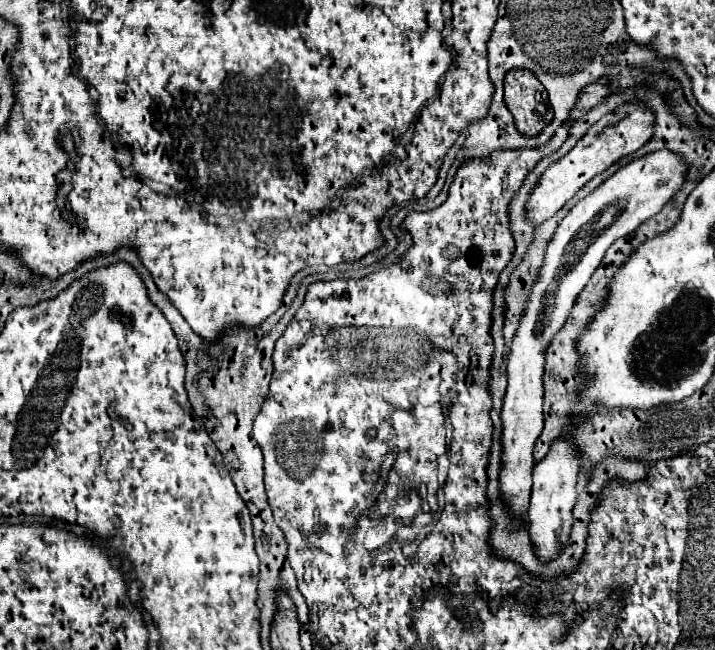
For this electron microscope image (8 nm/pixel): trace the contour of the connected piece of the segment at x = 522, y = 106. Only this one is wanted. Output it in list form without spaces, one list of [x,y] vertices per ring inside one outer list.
[[[511,70],[511,74],[505,76],[505,104],[515,118],[515,126],[519,130],[519,134],[523,134],[523,136],[541,134],[543,128],[553,120],[553,110],[547,102],[547,90],[527,70]]]

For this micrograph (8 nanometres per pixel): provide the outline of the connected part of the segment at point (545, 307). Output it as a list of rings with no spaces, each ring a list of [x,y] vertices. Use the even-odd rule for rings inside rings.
[[[659,150],[659,152],[647,154],[643,158],[637,158],[637,160],[629,162],[627,166],[619,168],[613,176],[609,176],[603,184],[599,184],[589,196],[579,200],[569,210],[569,214],[561,220],[559,228],[555,230],[553,238],[549,240],[549,244],[545,248],[543,266],[539,268],[537,278],[531,282],[531,286],[527,290],[525,308],[521,312],[519,326],[517,326],[515,336],[513,336],[513,344],[511,344],[509,354],[507,354],[507,378],[509,378],[509,384],[507,384],[507,394],[505,394],[503,410],[501,410],[501,420],[503,420],[503,436],[501,436],[503,456],[501,456],[501,460],[503,460],[503,468],[501,468],[499,480],[501,480],[501,496],[509,504],[513,514],[525,514],[527,506],[529,506],[531,470],[535,466],[533,444],[535,444],[535,440],[539,438],[539,434],[543,430],[543,374],[545,374],[545,354],[547,354],[549,344],[559,334],[559,330],[565,326],[565,318],[571,314],[571,308],[573,308],[577,296],[587,286],[587,282],[591,280],[591,276],[597,270],[597,266],[601,264],[607,248],[617,238],[623,238],[623,236],[631,234],[645,220],[655,216],[665,206],[665,202],[681,188],[683,178],[685,178],[685,164],[683,164],[683,160],[677,154],[673,154],[669,150],[663,150],[663,152]]]

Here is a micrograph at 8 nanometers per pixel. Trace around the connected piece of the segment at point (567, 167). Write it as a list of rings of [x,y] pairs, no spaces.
[[[629,102],[629,104],[619,106],[617,112],[607,114],[597,124],[593,124],[589,128],[589,132],[577,142],[577,146],[571,152],[567,152],[559,162],[551,164],[545,170],[545,174],[541,176],[539,184],[535,186],[535,190],[529,198],[529,206],[527,206],[529,220],[533,224],[545,222],[553,214],[557,214],[557,210],[569,198],[573,198],[585,182],[589,182],[593,176],[605,172],[609,166],[613,166],[623,156],[637,152],[651,138],[653,120],[655,120],[653,114],[643,104],[631,104]]]

